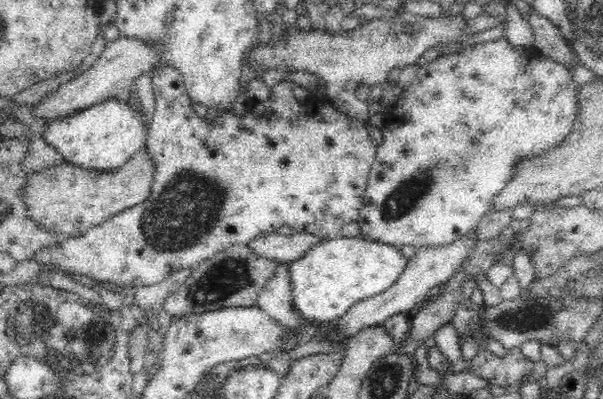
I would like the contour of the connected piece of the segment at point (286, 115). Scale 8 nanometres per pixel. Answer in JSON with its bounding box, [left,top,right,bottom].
[35,65,376,286]

